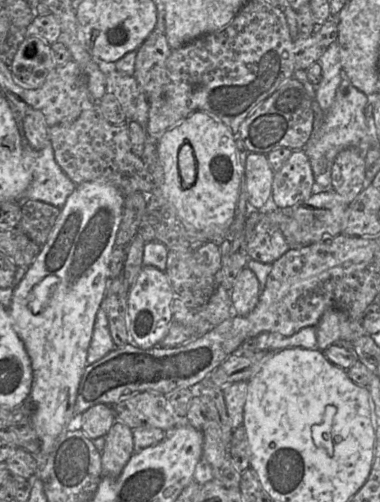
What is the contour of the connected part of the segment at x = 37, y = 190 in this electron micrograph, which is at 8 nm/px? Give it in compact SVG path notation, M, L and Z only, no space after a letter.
M23 136L23 159L31 175L23 199L43 201L61 209L77 184L56 162L50 140L43 149L36 150Z

